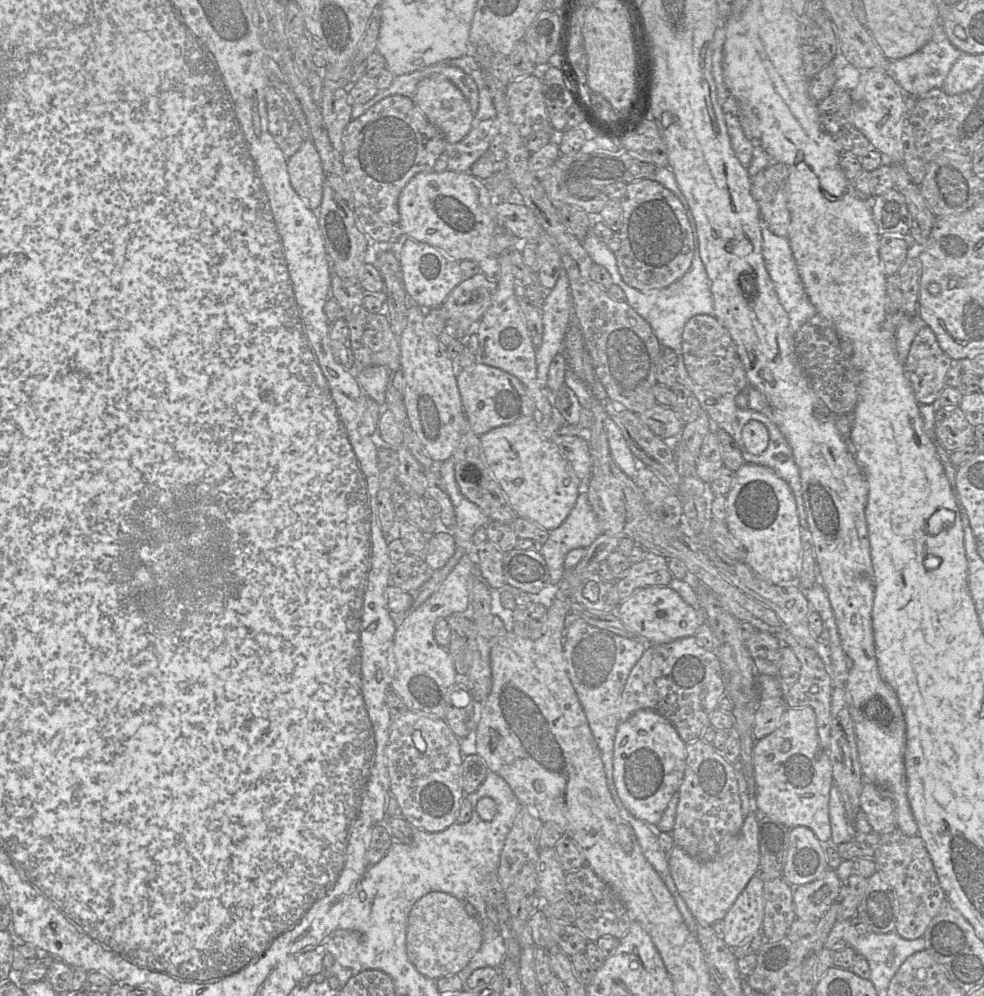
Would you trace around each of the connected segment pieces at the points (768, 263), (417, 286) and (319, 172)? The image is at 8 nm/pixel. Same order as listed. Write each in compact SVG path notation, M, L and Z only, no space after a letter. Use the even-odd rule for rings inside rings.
M765 226L761 230L761 238L765 268L774 284L780 303L788 313L792 334L795 336L798 329L815 316L817 310L805 291L788 239L773 234Z
M405 237L399 244L398 258L410 303L419 308L440 307L451 291L463 281L460 262L450 259L438 248L424 241Z
M305 139L300 149L287 161L290 182L295 192L312 211L322 202L325 175L319 153L311 139Z

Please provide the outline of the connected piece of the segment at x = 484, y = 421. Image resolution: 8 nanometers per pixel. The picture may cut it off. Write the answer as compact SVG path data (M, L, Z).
M477 361L472 366L457 369L456 381L465 416L478 436L499 426L531 421L538 415L534 401L522 382L502 369Z

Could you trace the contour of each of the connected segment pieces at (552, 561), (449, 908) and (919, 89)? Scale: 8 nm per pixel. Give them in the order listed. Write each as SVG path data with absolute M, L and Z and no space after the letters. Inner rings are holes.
M579 493L565 521L549 532L548 540L539 552L545 559L550 583L558 584L565 573L566 555L573 549L587 549L601 535L601 527L588 502L587 493Z
M433 891L421 897L408 916L406 949L409 960L422 975L437 980L458 974L482 944L480 921L467 914L463 902L448 893Z
M937 22L930 40L914 54L890 60L887 73L892 75L904 93L918 98L933 88L943 86L949 71L961 54L967 53L962 53L949 41L942 23Z

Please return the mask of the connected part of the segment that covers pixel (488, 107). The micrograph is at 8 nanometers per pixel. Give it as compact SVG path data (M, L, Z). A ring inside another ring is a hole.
M468 53L461 58L443 63L449 63L462 69L475 81L478 87L479 105L468 134L457 145L446 142L445 152L437 159L433 171L442 172L448 169L456 172L469 172L473 163L487 152L493 138L499 134L499 121L491 95L483 79L483 69L478 65L473 54Z

